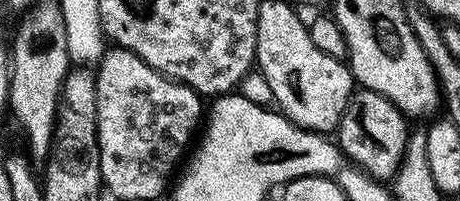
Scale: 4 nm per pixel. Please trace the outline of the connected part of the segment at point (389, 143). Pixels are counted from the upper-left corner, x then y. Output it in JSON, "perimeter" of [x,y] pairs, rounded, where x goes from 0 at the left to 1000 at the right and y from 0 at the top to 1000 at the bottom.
{"perimeter":[[[780,438],[765,463],[754,552],[737,602],[733,721],[798,871],[817,896],[850,896],[876,791],[887,662],[889,607],[874,547],[859,532],[837,478]]]}

